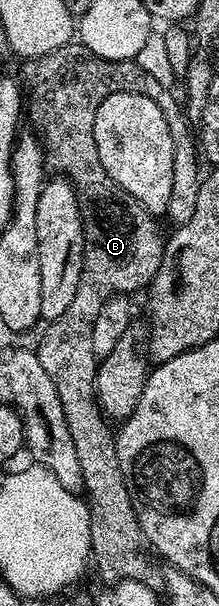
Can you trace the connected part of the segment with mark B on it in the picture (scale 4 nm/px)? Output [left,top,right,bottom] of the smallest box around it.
[24,42,203,590]

